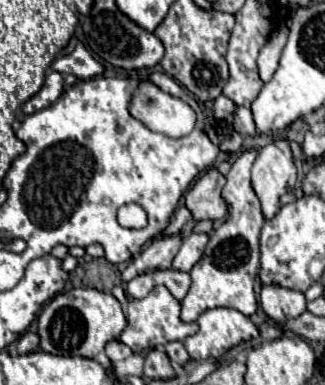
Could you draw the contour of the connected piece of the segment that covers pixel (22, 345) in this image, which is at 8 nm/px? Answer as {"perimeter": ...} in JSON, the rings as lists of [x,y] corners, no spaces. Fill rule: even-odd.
{"perimeter":[[[31,331],[25,333],[17,343],[19,353],[31,353],[31,351],[37,351],[37,349],[39,349],[39,337],[37,337],[37,333],[31,333]]]}

